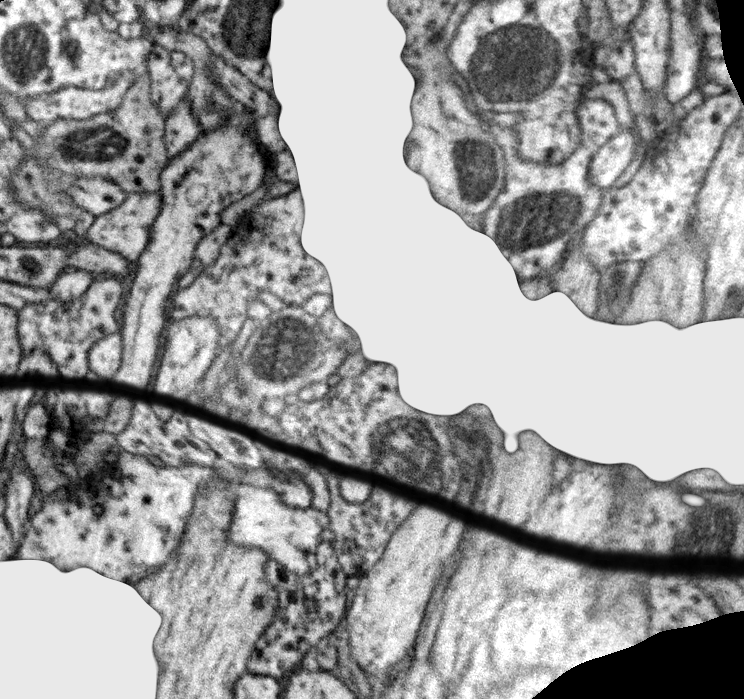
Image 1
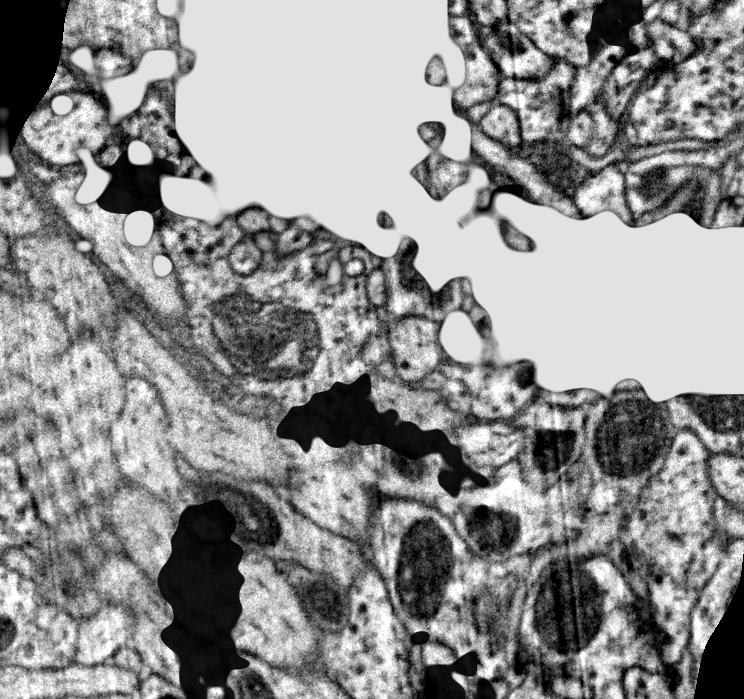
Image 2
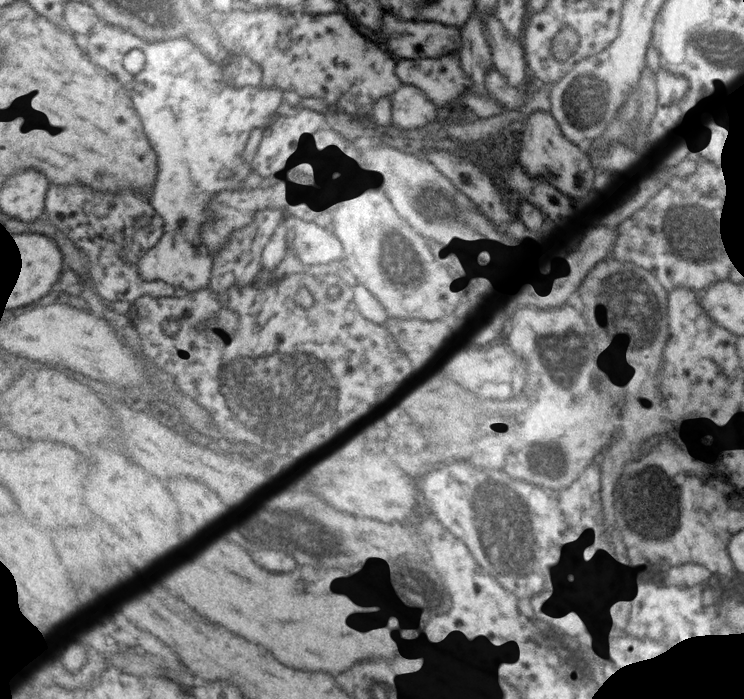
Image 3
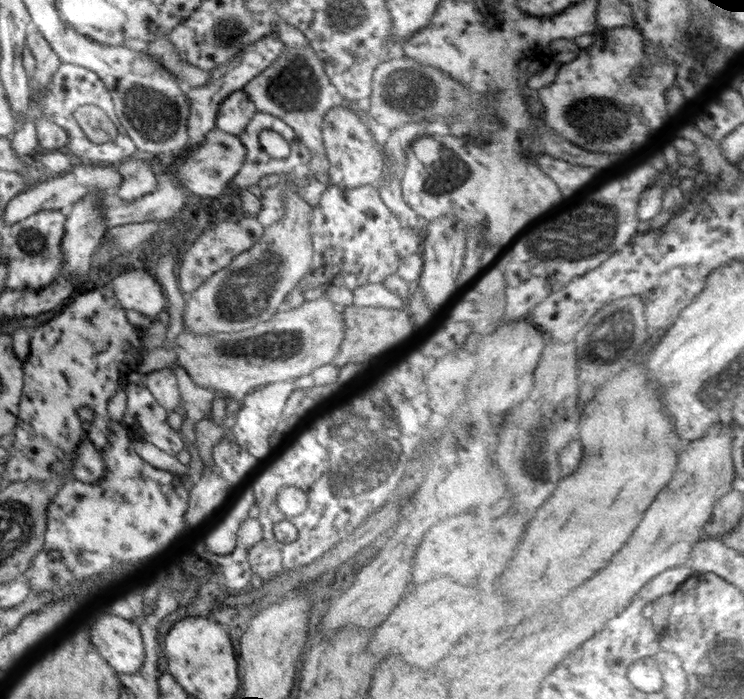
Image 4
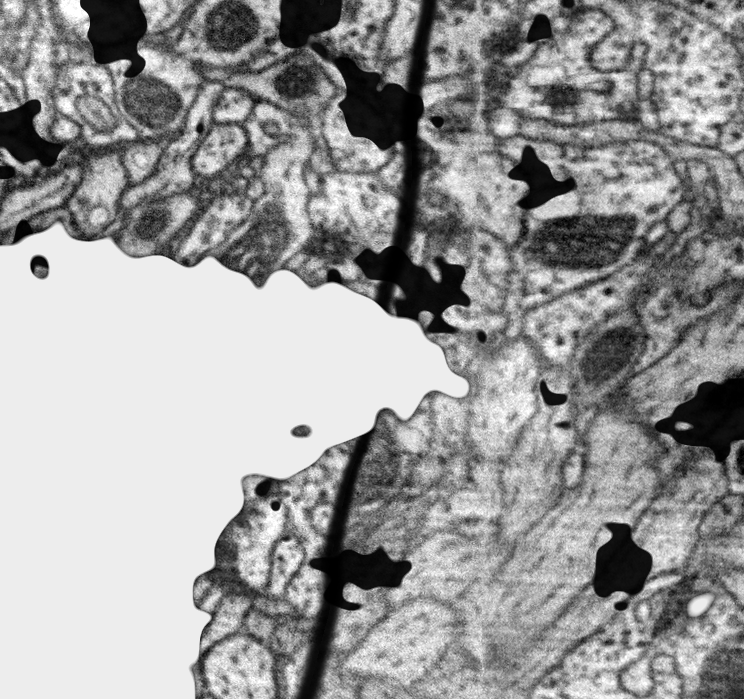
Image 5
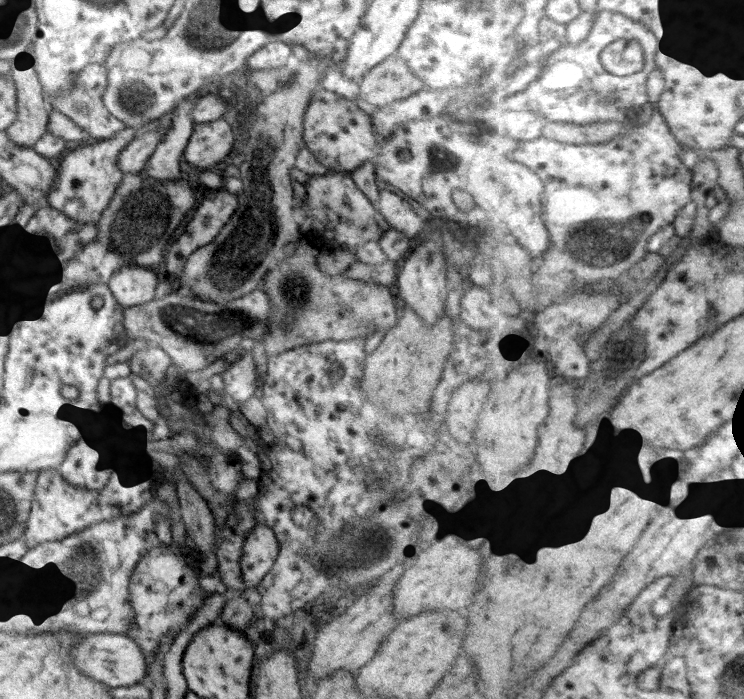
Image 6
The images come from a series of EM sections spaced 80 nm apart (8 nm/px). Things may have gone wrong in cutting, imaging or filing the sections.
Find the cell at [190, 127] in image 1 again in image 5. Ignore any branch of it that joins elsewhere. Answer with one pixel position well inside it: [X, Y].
[233, 107]

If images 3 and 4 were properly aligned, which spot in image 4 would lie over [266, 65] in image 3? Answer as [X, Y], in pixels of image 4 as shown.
[78, 424]

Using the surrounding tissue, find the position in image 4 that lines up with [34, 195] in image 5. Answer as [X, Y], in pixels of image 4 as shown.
[31, 202]

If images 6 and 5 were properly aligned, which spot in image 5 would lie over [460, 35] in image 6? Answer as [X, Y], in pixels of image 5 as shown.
[439, 32]

